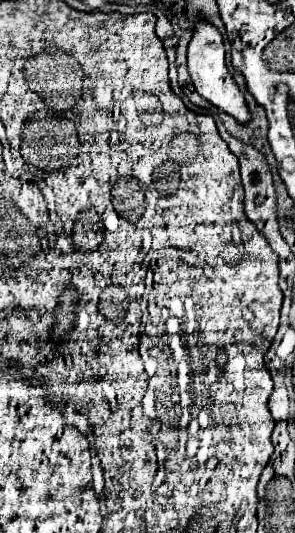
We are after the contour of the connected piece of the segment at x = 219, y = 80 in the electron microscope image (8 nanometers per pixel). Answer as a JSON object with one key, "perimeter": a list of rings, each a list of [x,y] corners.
{"perimeter":[[[200,18],[194,26],[192,32],[192,40],[188,44],[188,72],[190,78],[194,82],[196,92],[206,98],[208,102],[212,102],[218,110],[234,116],[238,122],[248,122],[250,114],[248,114],[248,106],[246,100],[242,96],[242,92],[238,90],[232,74],[226,70],[226,62],[224,62],[224,44],[222,44],[222,34],[220,30],[210,24],[206,18]]]}

